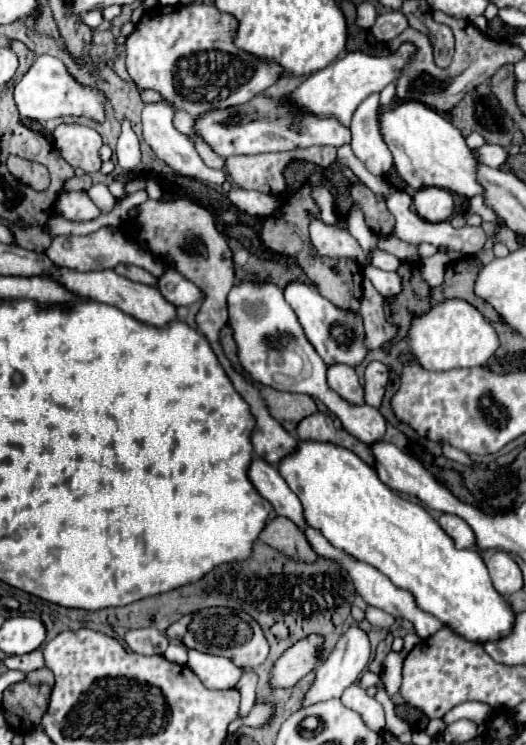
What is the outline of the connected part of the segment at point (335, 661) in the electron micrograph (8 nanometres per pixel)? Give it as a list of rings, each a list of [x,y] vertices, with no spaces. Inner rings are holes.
[[[358,627],[348,629],[340,637],[338,645],[332,649],[332,653],[328,655],[328,659],[318,667],[314,683],[306,689],[306,693],[302,697],[302,707],[310,707],[312,703],[322,703],[322,701],[328,701],[328,699],[334,699],[334,697],[342,697],[342,693],[346,691],[346,687],[350,687],[352,683],[356,683],[356,679],[360,677],[360,673],[364,671],[364,667],[366,667],[368,661],[370,661],[368,635],[362,629],[358,629]]]

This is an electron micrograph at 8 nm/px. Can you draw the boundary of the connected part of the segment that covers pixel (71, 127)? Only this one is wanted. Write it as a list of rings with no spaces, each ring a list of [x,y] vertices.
[[[62,123],[52,131],[54,145],[60,155],[74,167],[86,173],[96,173],[100,169],[98,149],[104,145],[102,137],[96,129],[78,125],[78,123]]]

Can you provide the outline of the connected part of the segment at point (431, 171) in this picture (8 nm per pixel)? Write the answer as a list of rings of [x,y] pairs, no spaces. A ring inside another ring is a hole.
[[[398,101],[386,107],[380,129],[386,145],[392,151],[398,175],[412,187],[440,187],[462,197],[484,197],[484,187],[478,181],[478,161],[474,151],[466,145],[464,135],[434,109],[416,101]]]

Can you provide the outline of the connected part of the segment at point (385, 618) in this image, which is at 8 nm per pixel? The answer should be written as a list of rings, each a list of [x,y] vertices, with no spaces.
[[[368,607],[366,609],[366,619],[378,629],[390,629],[394,625],[394,617],[384,613],[382,609],[376,609],[376,607]]]

